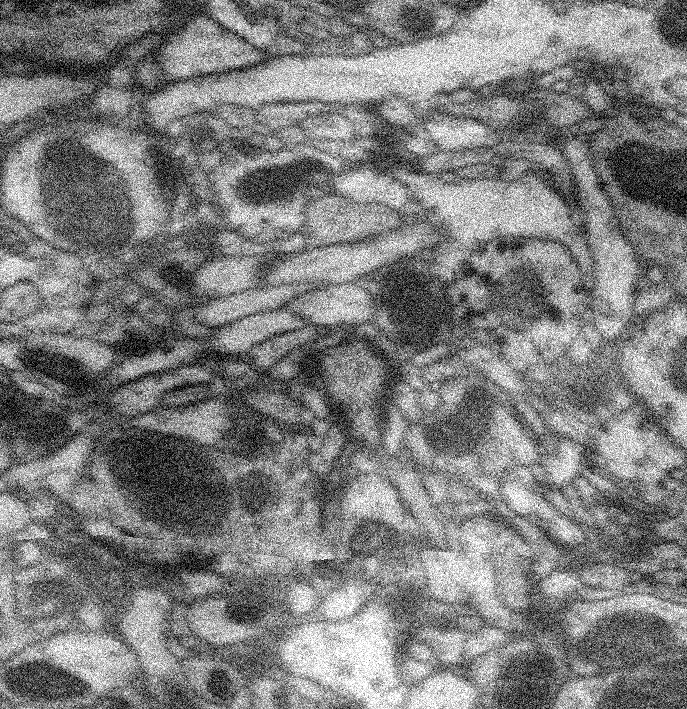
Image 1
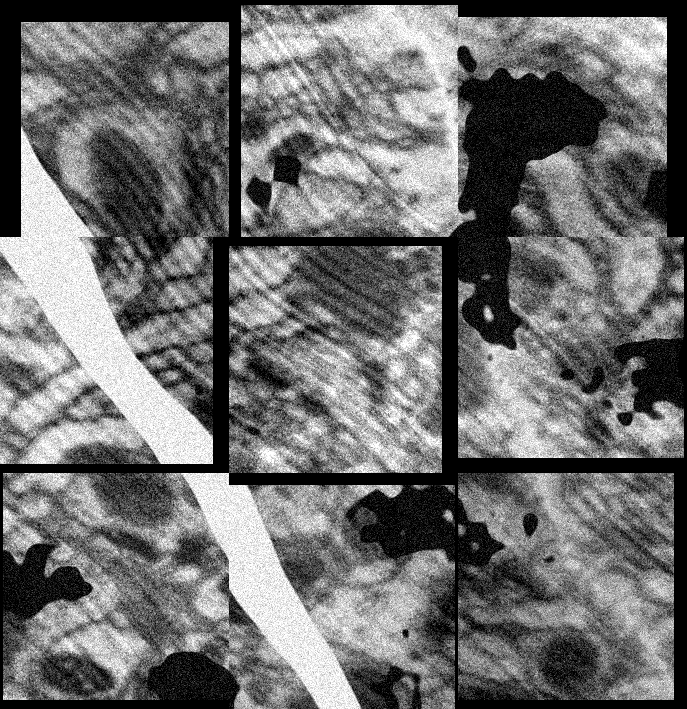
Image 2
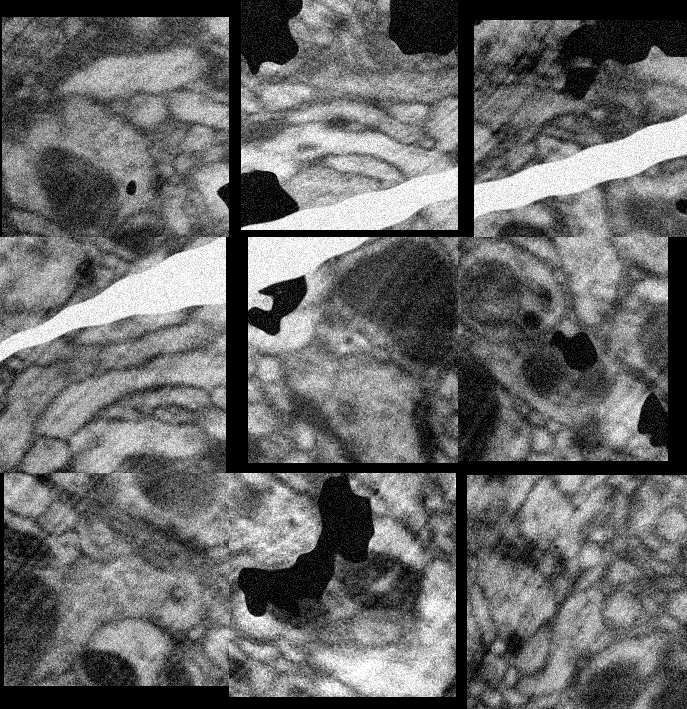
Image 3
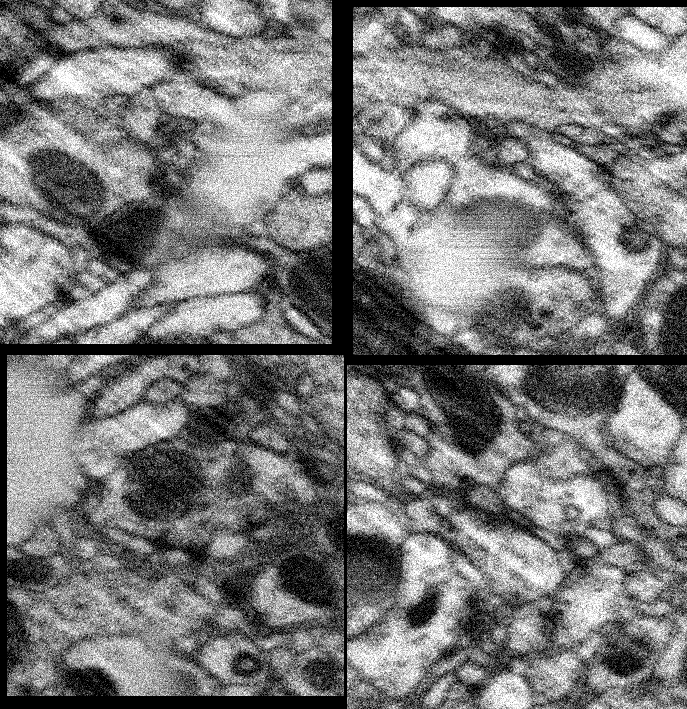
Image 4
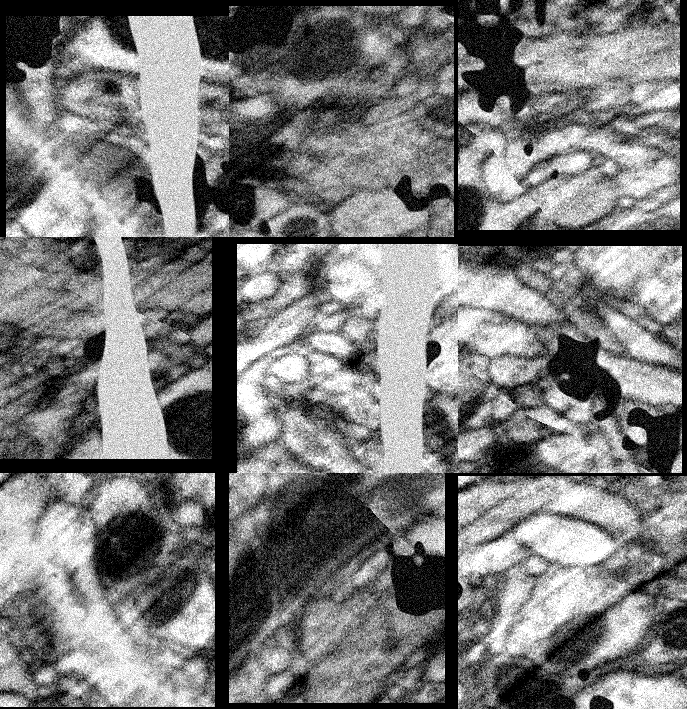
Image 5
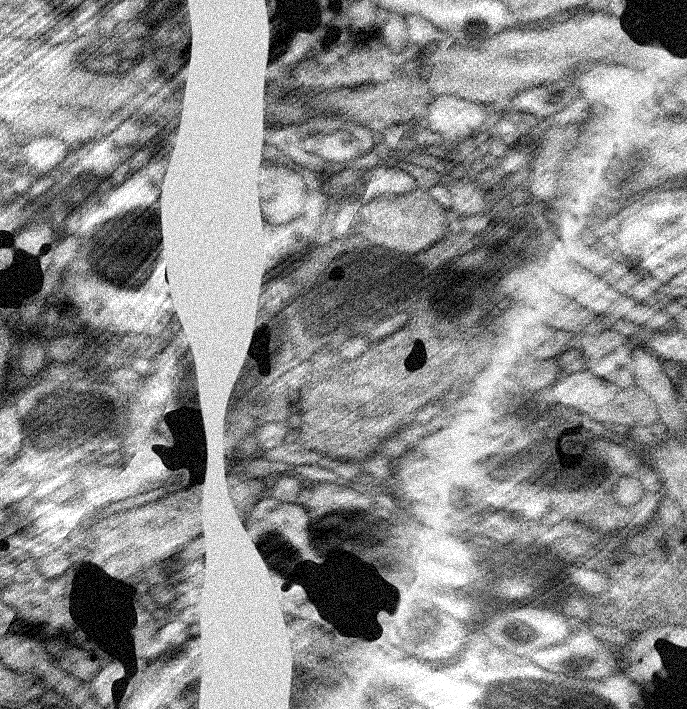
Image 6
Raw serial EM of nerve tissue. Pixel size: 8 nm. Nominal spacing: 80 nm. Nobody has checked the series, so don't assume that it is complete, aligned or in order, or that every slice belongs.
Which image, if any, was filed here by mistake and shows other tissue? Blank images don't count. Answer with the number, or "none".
none

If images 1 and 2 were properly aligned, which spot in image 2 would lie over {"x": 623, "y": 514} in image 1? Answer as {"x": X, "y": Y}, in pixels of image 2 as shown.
{"x": 621, "y": 500}

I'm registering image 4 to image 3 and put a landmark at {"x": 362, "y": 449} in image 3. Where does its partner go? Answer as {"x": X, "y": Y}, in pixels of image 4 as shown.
{"x": 321, "y": 412}

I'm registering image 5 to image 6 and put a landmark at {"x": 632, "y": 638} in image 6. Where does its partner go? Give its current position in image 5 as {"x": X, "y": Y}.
{"x": 349, "y": 201}

